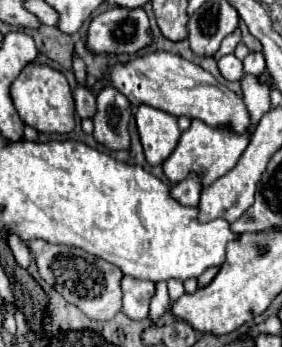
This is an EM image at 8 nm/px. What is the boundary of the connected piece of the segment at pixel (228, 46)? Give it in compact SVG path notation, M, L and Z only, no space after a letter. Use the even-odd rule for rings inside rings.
M237 27L237 31L235 31L235 33L231 33L227 39L223 39L223 43L221 43L221 49L217 51L215 59L223 57L223 55L227 55L227 53L233 53L233 51L235 51L235 45L237 45L239 41L241 41L241 29Z

